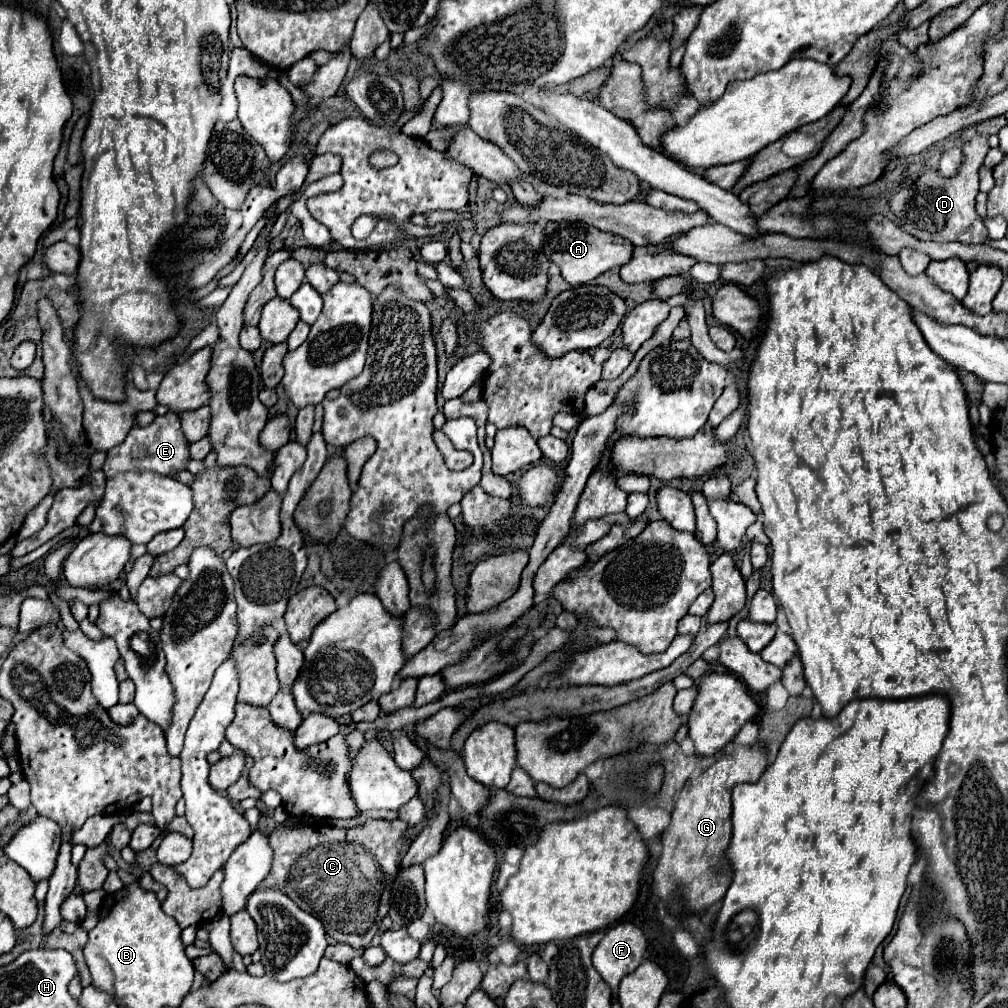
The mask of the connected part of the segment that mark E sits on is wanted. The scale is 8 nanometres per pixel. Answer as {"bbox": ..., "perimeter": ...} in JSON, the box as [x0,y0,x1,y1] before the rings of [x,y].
{"bbox":[102,412,190,478],"perimeter":[[[168,412],[164,416],[156,416],[156,420],[148,426],[132,428],[126,440],[108,452],[108,458],[102,470],[106,478],[114,478],[120,472],[156,472],[160,476],[174,478],[178,472],[186,470],[186,464],[190,460],[188,446],[190,442],[182,432],[180,416],[174,412]]]}

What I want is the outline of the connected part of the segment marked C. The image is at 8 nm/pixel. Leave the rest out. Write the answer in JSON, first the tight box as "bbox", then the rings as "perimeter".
{"bbox":[258,820,410,950],"perimeter":[[[368,820],[356,828],[336,828],[324,822],[316,826],[278,826],[270,834],[270,846],[274,848],[274,862],[268,878],[258,886],[258,890],[276,888],[292,898],[304,912],[316,916],[330,938],[336,942],[350,944],[352,948],[364,950],[380,922],[390,910],[390,890],[394,886],[396,874],[400,870],[400,852],[410,836],[410,826],[404,820]]]}

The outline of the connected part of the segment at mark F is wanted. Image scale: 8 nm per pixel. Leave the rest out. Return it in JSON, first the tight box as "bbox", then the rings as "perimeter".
{"bbox":[592,922,646,994],"perimeter":[[[622,922],[604,934],[592,954],[592,964],[614,994],[620,980],[640,966],[646,946],[644,932],[630,922]]]}

